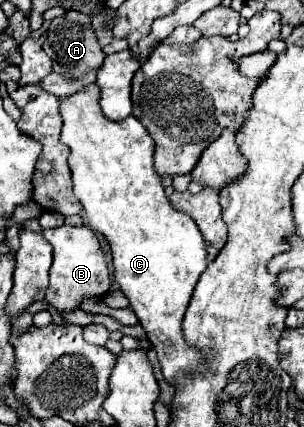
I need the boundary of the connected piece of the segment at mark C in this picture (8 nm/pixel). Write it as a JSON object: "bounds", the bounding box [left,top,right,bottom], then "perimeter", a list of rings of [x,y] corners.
{"bounds":[60,84,206,386],"perimeter":[[[88,84],[76,94],[68,96],[60,104],[60,114],[64,120],[62,128],[62,142],[70,148],[70,170],[72,170],[72,182],[74,182],[74,196],[80,200],[84,208],[84,220],[86,224],[104,234],[110,242],[112,256],[114,256],[114,278],[120,286],[120,290],[128,296],[130,308],[136,312],[140,324],[144,326],[148,340],[152,342],[152,348],[158,354],[162,374],[168,382],[176,386],[176,374],[180,370],[184,372],[204,372],[204,358],[200,352],[186,344],[182,334],[182,318],[188,308],[188,302],[192,298],[194,286],[200,278],[200,274],[206,270],[206,246],[204,238],[196,226],[196,222],[170,206],[164,188],[160,184],[160,176],[154,170],[154,142],[150,134],[144,130],[144,126],[134,118],[128,116],[120,122],[108,120],[98,104],[100,86]]]}

